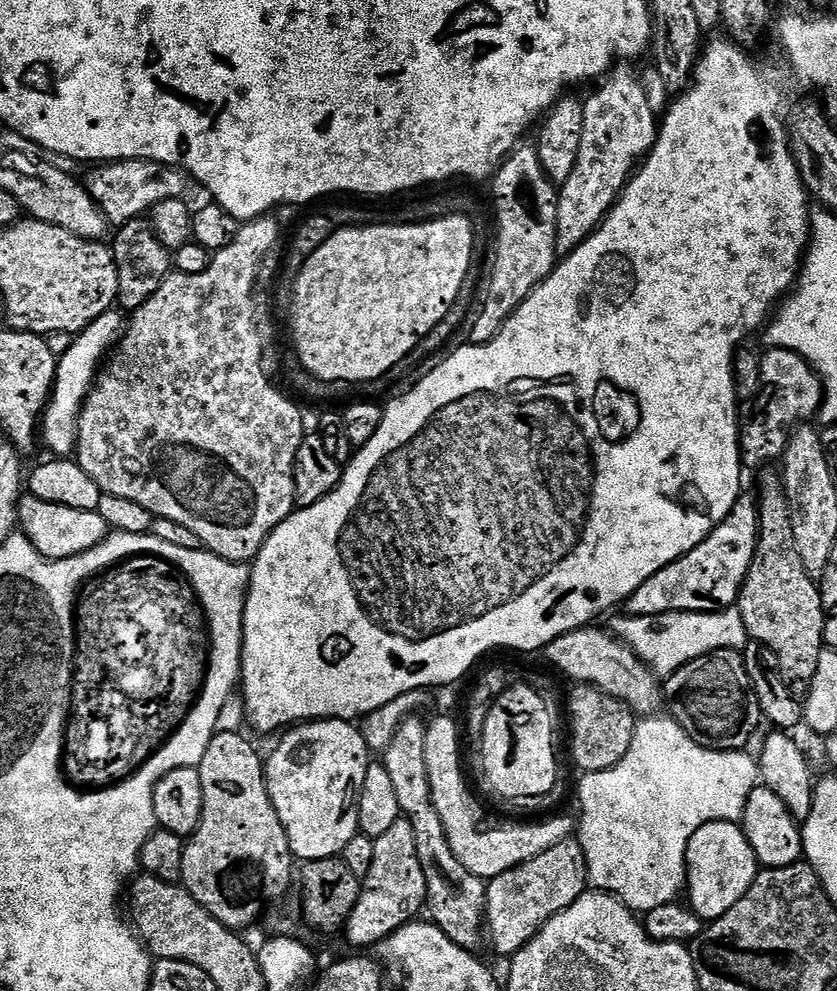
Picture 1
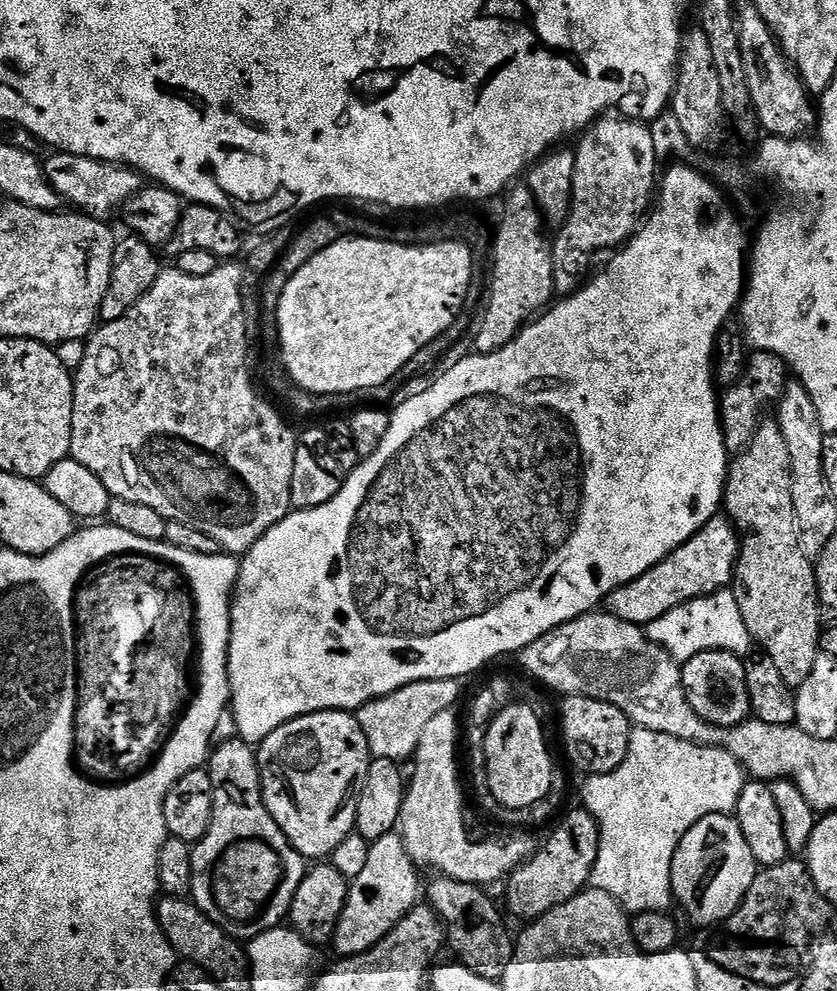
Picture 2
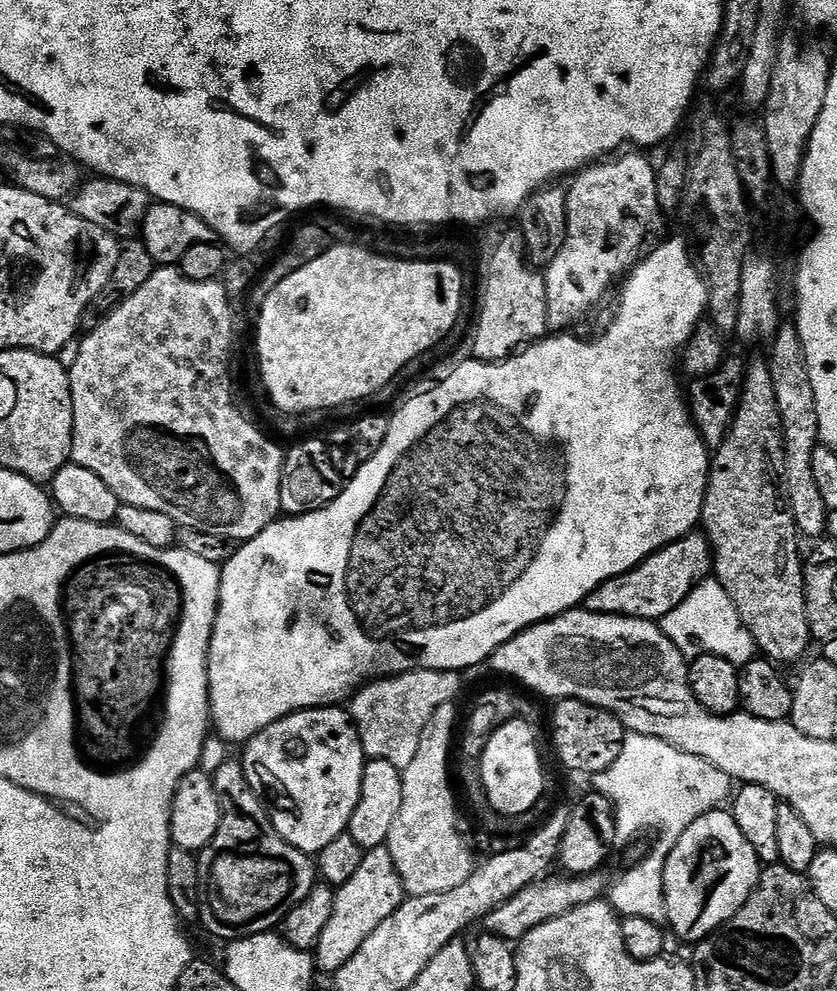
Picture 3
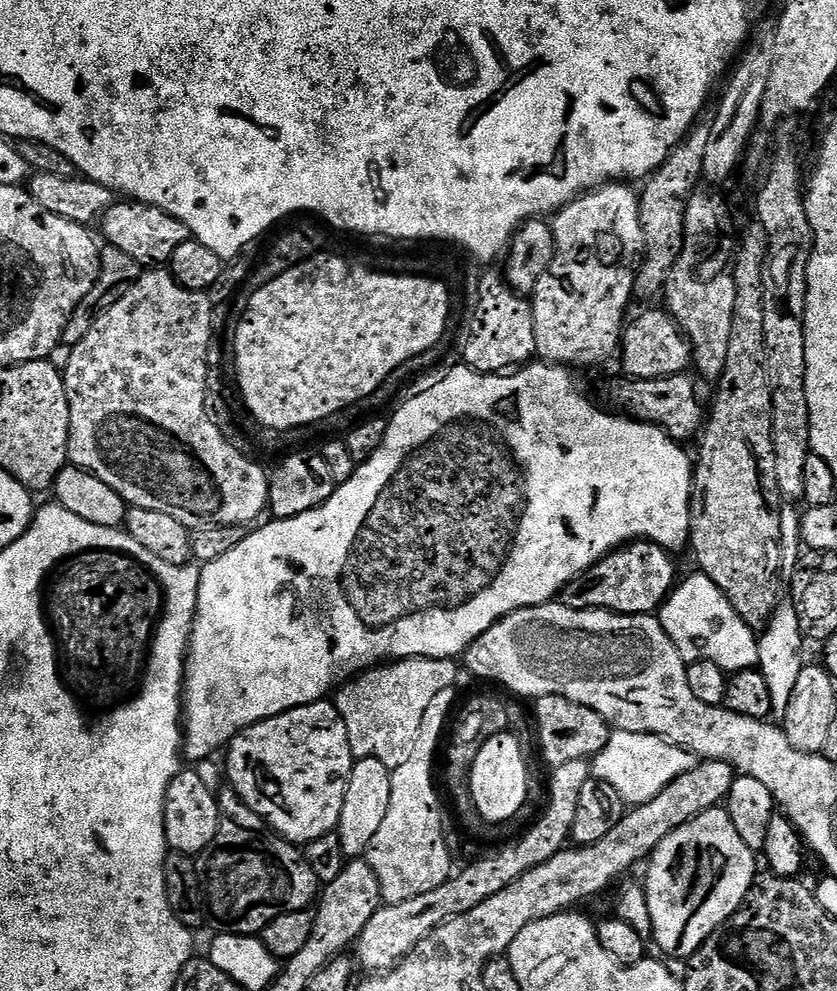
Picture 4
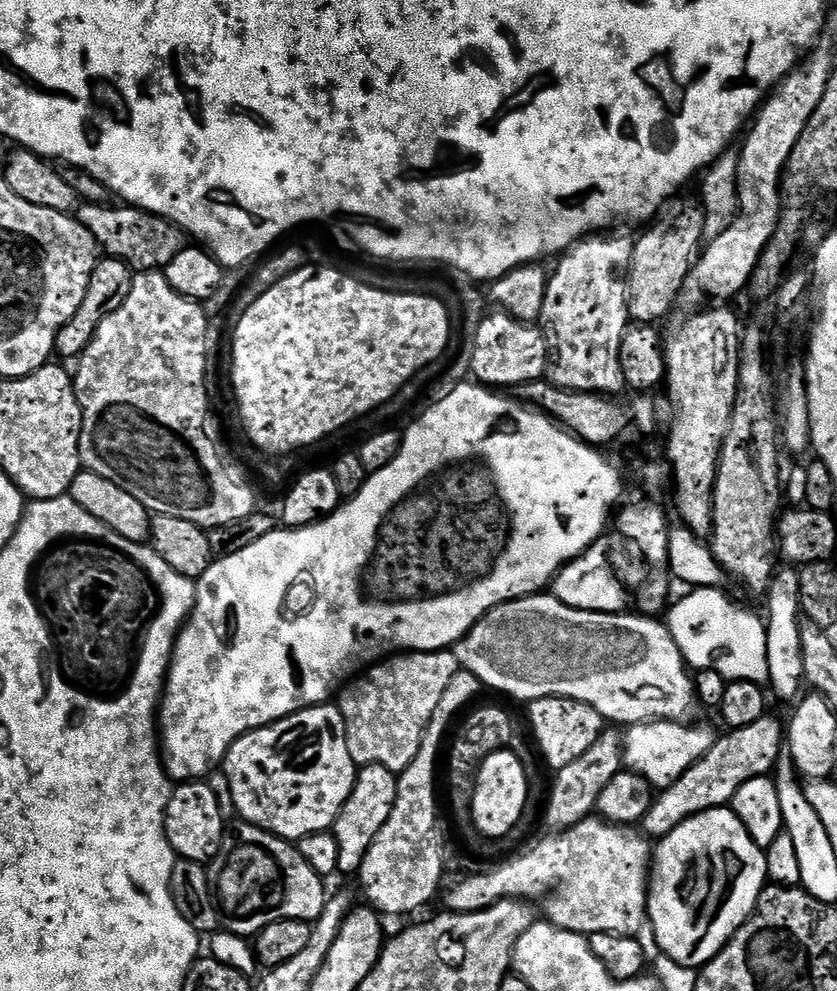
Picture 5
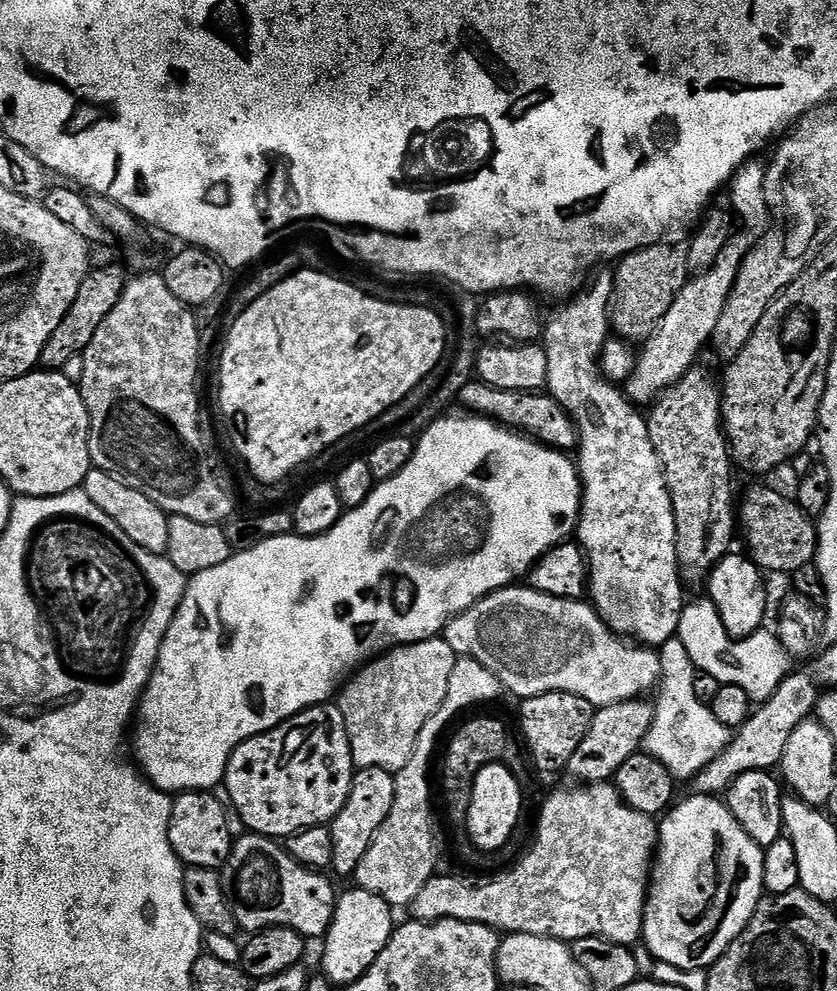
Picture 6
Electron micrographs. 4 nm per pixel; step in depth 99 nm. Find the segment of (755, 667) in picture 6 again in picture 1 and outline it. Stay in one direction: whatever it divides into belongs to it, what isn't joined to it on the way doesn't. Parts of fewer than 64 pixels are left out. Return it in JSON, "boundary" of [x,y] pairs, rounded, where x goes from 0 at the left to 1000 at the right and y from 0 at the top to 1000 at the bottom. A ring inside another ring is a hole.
{"boundary":[[[879,612],[859,618],[802,618],[790,622],[751,622],[749,620],[742,622],[742,626],[734,627],[732,635],[730,634],[736,645],[742,646],[766,668],[773,670],[789,684],[804,682],[808,677],[820,672],[829,664],[839,664],[843,660],[864,654],[888,656],[896,649],[894,637],[886,628],[886,620],[883,613]]]}

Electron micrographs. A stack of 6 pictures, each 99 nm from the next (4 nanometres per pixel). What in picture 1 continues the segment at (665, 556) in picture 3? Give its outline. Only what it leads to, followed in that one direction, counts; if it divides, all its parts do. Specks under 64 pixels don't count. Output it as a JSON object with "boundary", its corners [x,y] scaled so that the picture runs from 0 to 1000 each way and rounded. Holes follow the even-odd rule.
{"boundary":[[[885,499],[872,519],[829,555],[772,583],[748,607],[751,622],[790,622],[802,618],[859,618],[884,604],[896,567],[901,567],[908,538],[908,515],[902,504]]]}

